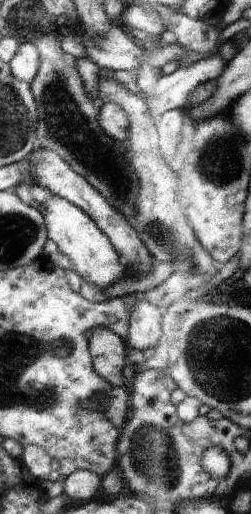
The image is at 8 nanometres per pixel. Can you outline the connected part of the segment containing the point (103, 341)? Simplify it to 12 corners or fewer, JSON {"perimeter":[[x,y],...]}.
{"perimeter":[[108,327],[95,328],[95,371],[112,387],[129,385],[126,340]]}

